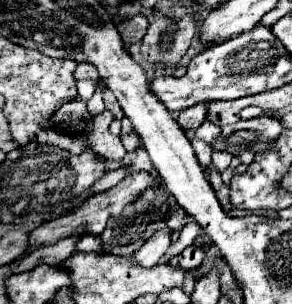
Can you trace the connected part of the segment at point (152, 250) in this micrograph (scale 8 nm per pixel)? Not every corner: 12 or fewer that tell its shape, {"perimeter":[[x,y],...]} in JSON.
{"perimeter":[[169,228],[157,232],[131,260],[151,268],[171,244]]}

